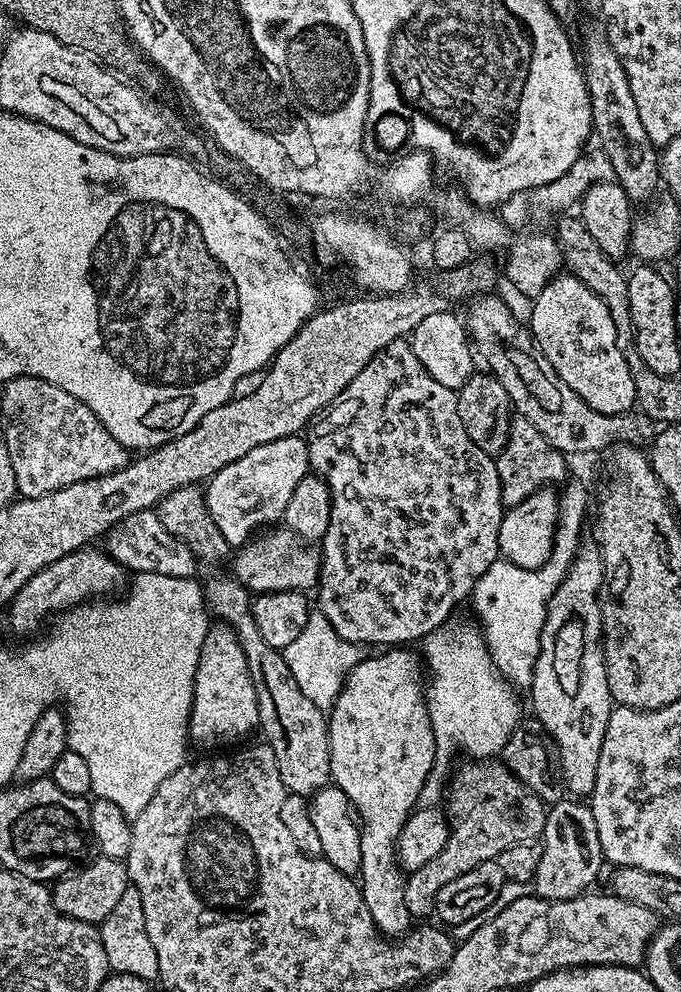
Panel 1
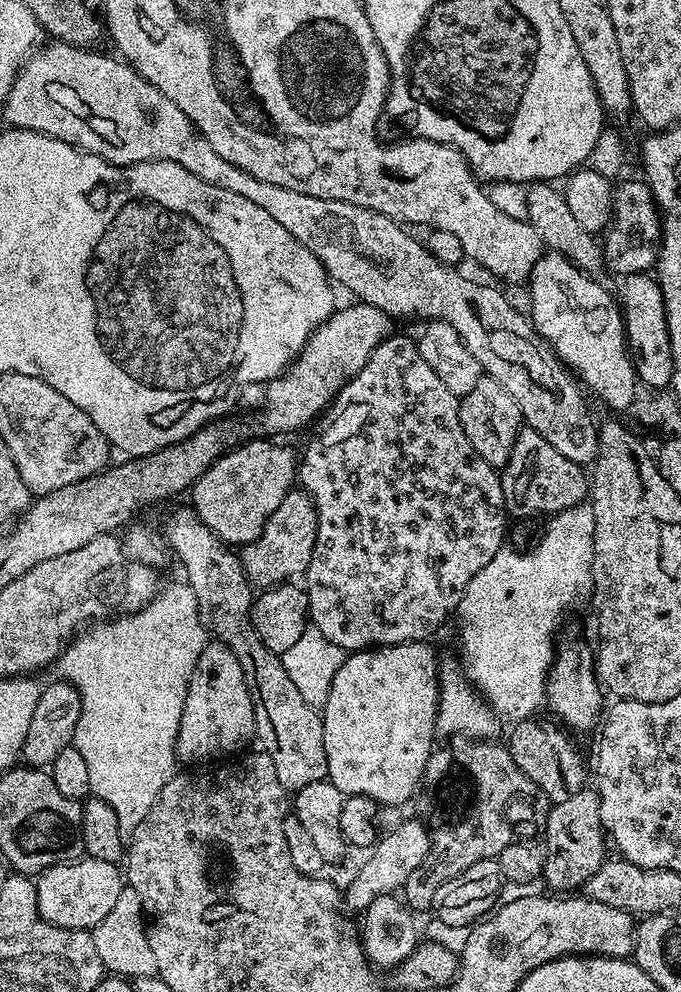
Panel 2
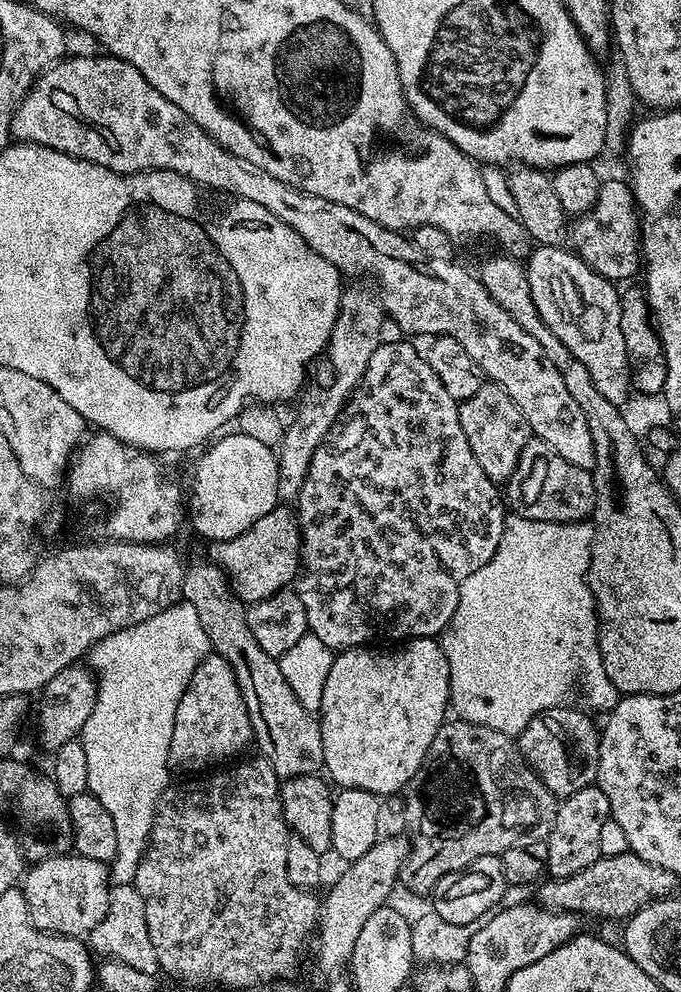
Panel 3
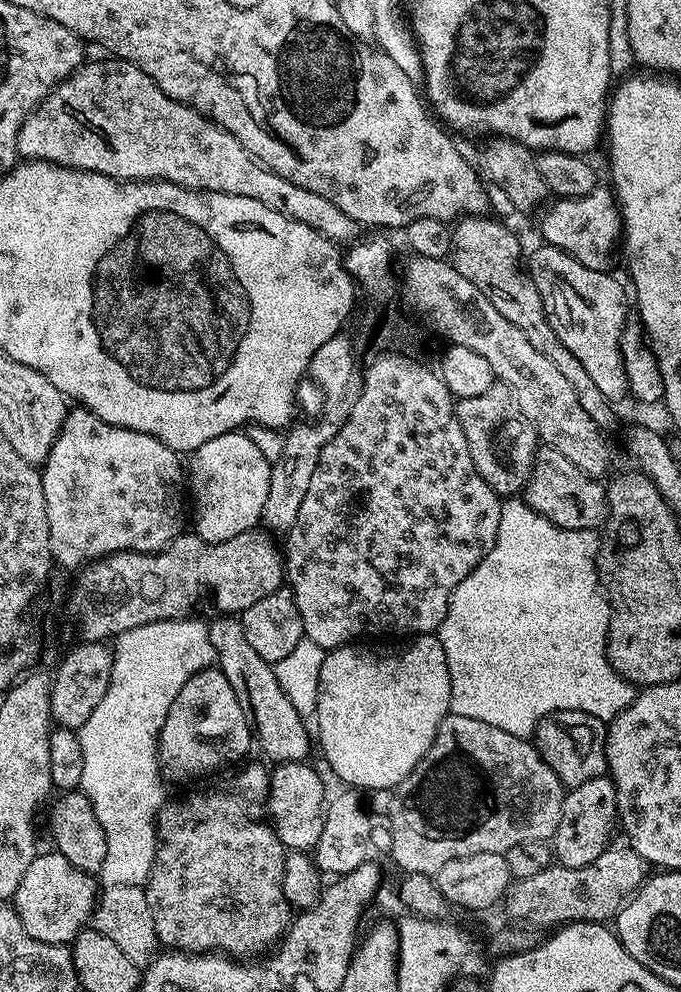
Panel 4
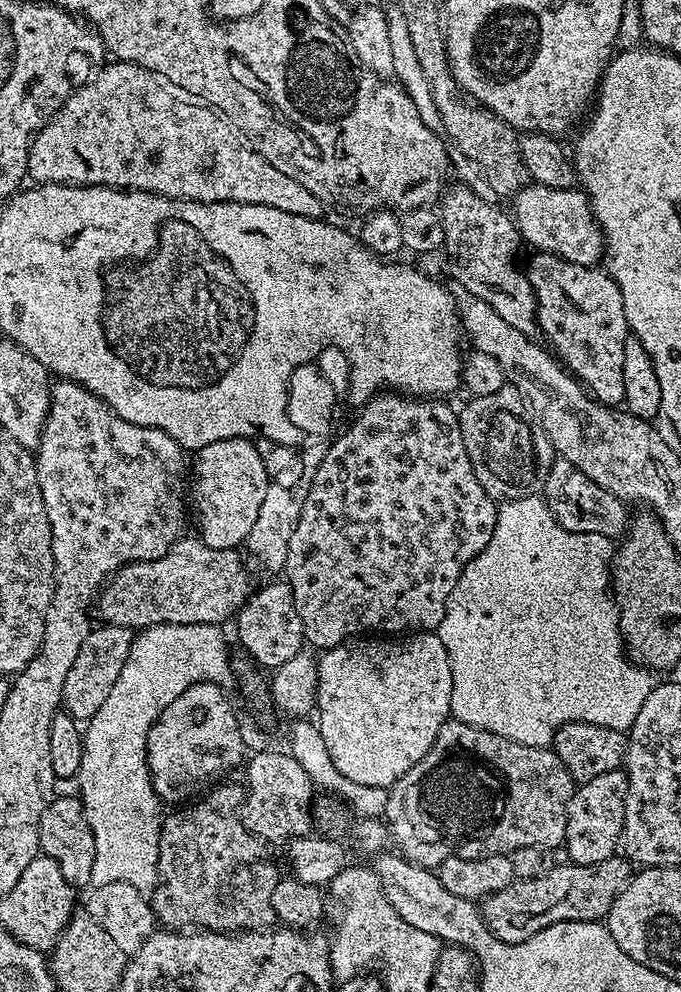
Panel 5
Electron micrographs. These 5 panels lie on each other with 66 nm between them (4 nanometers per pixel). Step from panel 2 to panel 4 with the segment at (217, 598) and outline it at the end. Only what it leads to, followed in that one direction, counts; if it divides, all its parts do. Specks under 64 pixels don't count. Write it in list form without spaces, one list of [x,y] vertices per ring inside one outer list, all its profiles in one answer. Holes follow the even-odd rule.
[[[220,614],[216,621],[208,624],[210,642],[216,651],[215,663],[220,671],[226,674],[230,686],[234,686],[234,694],[238,694],[238,702],[242,702],[242,710],[252,726],[252,735],[258,748],[276,764],[304,762],[309,759],[308,751],[314,744],[308,741],[310,728],[305,717],[294,710],[286,694],[282,694],[282,686],[278,686],[276,669],[268,664],[250,646],[246,639],[246,630],[242,630],[239,619],[232,614]]]

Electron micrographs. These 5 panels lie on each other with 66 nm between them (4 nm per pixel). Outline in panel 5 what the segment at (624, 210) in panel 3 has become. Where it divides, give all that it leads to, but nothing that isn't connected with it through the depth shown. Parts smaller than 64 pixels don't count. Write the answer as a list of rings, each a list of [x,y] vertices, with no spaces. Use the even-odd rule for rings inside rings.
[[[532,182],[527,188],[516,193],[511,204],[511,215],[520,231],[521,241],[527,247],[529,244],[536,252],[548,252],[551,256],[587,268],[597,267],[601,263],[600,225],[597,224],[592,214],[592,204],[583,191],[576,188],[551,188]]]

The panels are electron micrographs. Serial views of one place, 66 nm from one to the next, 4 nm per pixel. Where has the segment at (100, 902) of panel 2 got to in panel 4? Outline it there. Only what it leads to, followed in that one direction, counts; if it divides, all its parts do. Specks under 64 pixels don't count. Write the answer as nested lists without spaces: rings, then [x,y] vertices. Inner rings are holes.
[[[49,850],[41,851],[30,862],[26,874],[22,874],[22,882],[18,882],[14,897],[14,907],[30,938],[47,944],[68,946],[93,919],[97,899],[97,881],[89,873],[66,862],[62,853]]]

